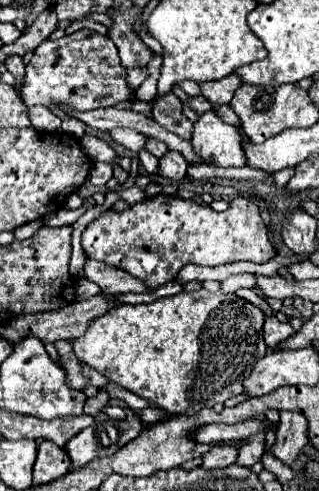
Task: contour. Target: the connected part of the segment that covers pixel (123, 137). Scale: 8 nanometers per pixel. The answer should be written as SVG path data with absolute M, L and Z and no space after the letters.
M116 127L116 129L110 129L108 135L110 135L116 143L124 145L126 149L132 149L132 151L140 151L140 149L144 149L144 141L146 141L146 137L144 137L142 133L138 133L138 131L134 131L134 129L128 129L128 127Z

